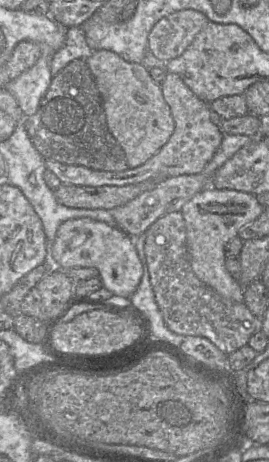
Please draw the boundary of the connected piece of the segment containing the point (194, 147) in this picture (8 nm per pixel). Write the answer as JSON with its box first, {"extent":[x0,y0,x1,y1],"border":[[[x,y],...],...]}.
{"extent":[45,72,224,187],"border":[[[166,72],[161,90],[170,108],[175,128],[168,142],[144,164],[124,171],[98,171],[45,159],[45,168],[53,172],[61,184],[92,187],[126,186],[141,183],[150,178],[169,178],[201,173],[219,148],[224,133],[219,125],[211,121],[209,103],[197,97],[177,74]]]}

